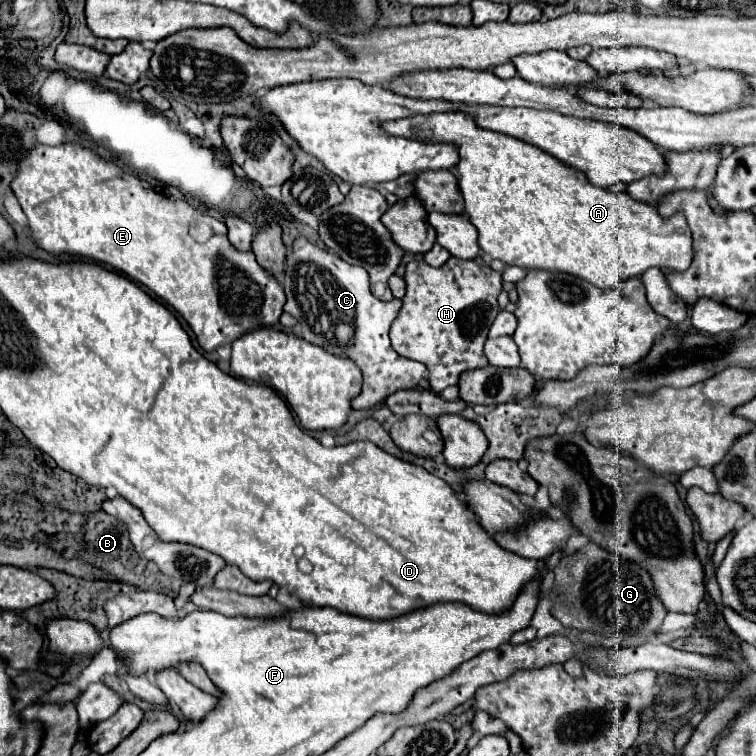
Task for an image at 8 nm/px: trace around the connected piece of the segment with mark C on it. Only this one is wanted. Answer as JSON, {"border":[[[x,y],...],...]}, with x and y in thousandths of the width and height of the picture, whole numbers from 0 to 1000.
{"border":[[[394,312],[378,333],[373,376],[381,392],[376,413],[397,426],[399,447],[444,471],[468,476],[479,489],[479,516],[466,526],[468,542],[489,542],[524,516],[550,513],[553,505],[566,497],[561,481],[521,466],[513,437],[526,418],[532,399],[505,399],[492,392],[487,360],[479,352],[466,352],[444,336],[407,320],[402,312]]]}

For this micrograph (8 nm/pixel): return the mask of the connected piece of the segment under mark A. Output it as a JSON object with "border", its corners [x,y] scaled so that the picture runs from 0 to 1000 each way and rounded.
{"border":[[[587,148],[587,151],[579,151],[579,159],[566,159],[569,167],[550,167],[550,175],[545,169],[545,161],[548,156],[534,156],[534,159],[524,159],[524,161],[513,161],[508,164],[511,175],[516,177],[524,177],[524,180],[537,180],[537,183],[550,183],[550,185],[569,185],[569,188],[598,188],[606,193],[606,201],[608,201],[608,214],[603,220],[603,228],[606,228],[606,243],[608,243],[608,251],[614,257],[614,265],[616,265],[616,286],[622,288],[622,294],[632,302],[632,323],[638,328],[638,333],[648,336],[651,341],[656,344],[664,344],[667,349],[680,349],[680,352],[688,352],[688,354],[720,354],[720,357],[738,357],[738,360],[751,360],[751,362],[759,362],[770,370],[778,370],[780,376],[791,378],[791,381],[812,381],[817,378],[820,373],[831,370],[831,368],[844,368],[849,365],[857,354],[873,354],[876,362],[884,360],[905,360],[915,341],[918,341],[918,325],[915,325],[915,307],[905,291],[905,283],[902,280],[894,280],[892,286],[886,288],[876,288],[870,283],[870,278],[854,267],[841,267],[836,265],[828,254],[825,257],[812,257],[807,254],[804,249],[791,249],[786,243],[780,243],[770,228],[754,222],[754,220],[746,220],[741,212],[735,212],[733,206],[717,201],[714,196],[704,193],[704,190],[696,190],[696,188],[688,188],[677,180],[669,180],[669,177],[661,177],[661,175],[648,175],[648,172],[635,172],[630,164],[627,164],[627,156],[622,151],[614,151],[614,148]]]}

